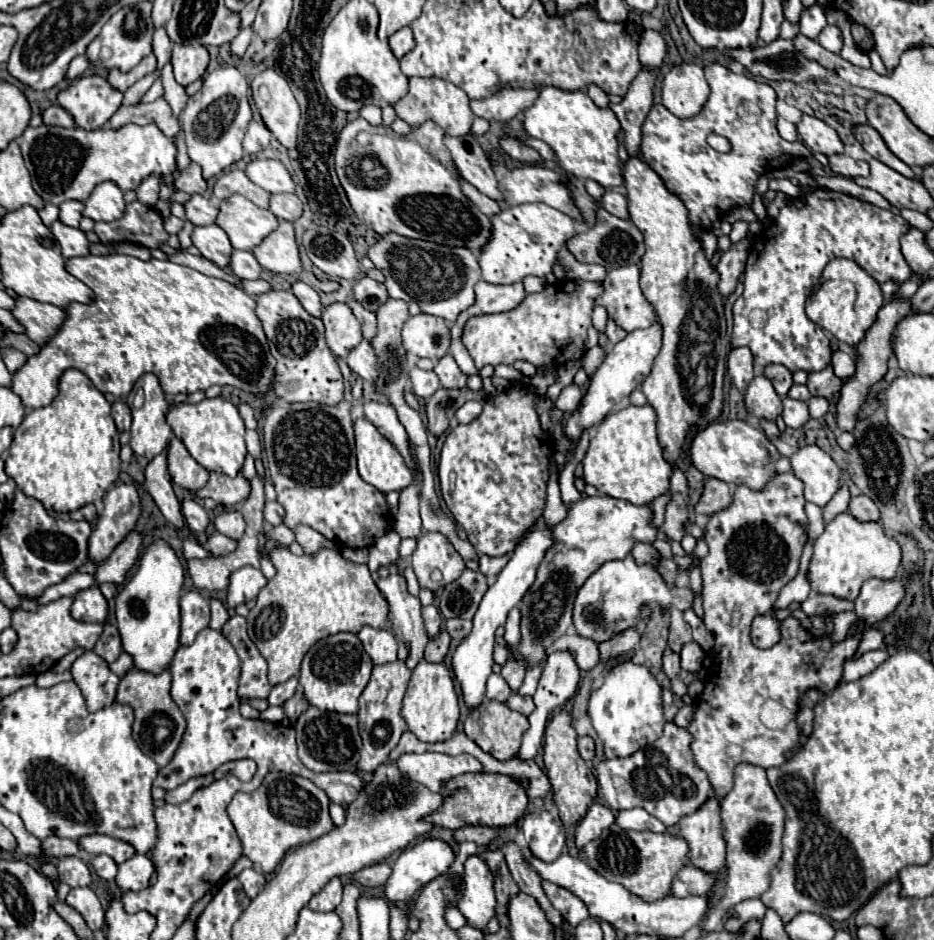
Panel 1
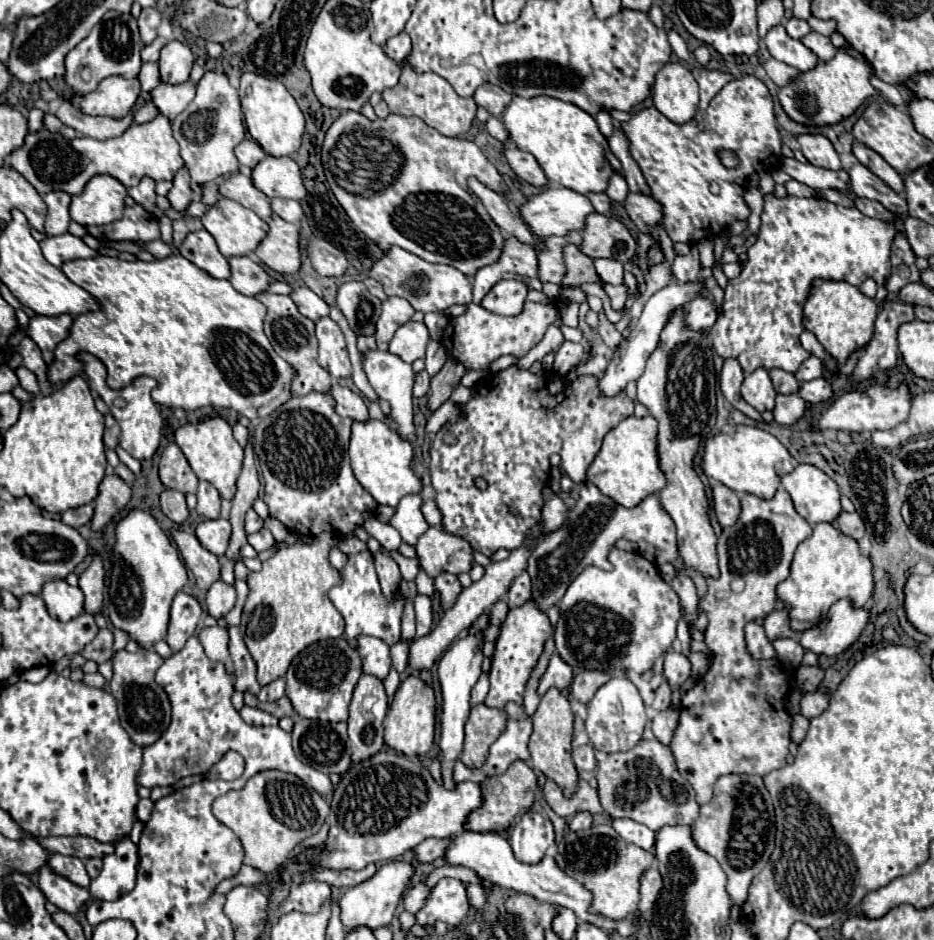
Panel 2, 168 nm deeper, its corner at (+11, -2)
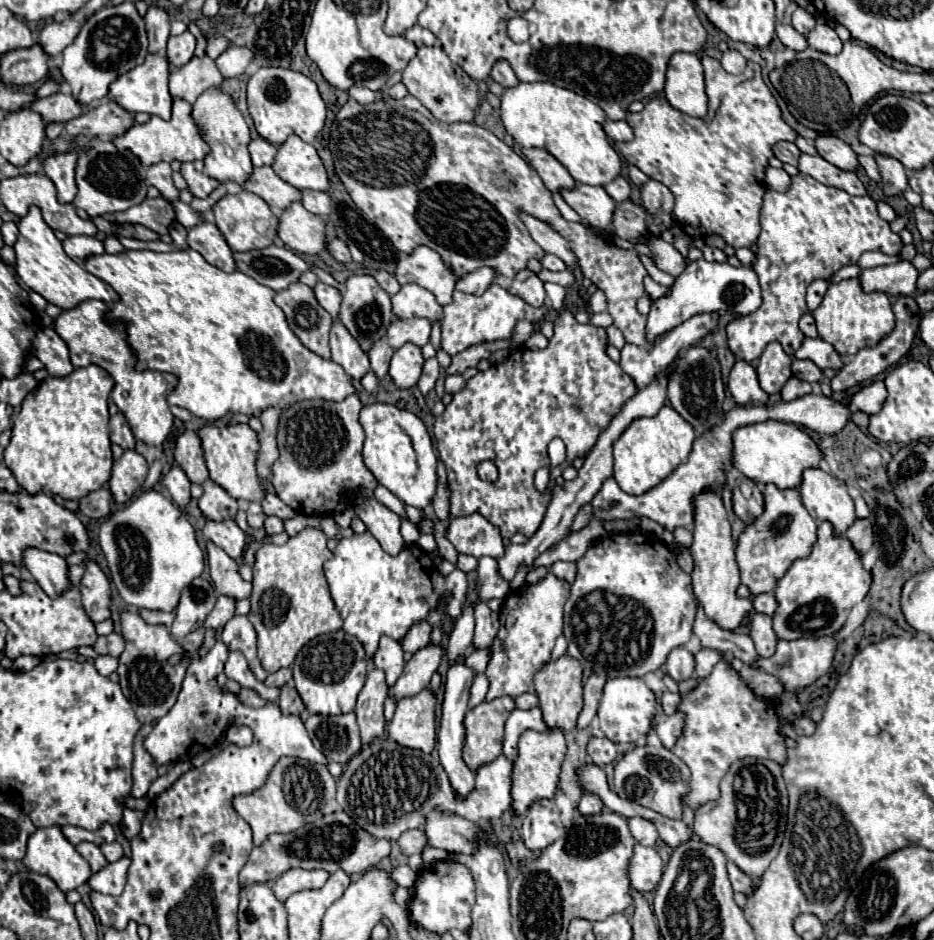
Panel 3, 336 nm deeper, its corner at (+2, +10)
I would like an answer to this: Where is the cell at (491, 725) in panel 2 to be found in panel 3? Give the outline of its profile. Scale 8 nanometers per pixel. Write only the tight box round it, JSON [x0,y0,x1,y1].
[464,697,514,771]

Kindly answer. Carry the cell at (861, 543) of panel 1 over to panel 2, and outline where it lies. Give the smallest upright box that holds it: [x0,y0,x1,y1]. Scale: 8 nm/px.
[777,523,873,633]

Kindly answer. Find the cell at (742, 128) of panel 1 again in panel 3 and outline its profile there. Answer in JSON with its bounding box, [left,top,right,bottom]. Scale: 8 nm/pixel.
[614,55,798,249]

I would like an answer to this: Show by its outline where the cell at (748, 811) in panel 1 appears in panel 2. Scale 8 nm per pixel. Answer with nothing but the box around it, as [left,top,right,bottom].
[691,775,775,905]

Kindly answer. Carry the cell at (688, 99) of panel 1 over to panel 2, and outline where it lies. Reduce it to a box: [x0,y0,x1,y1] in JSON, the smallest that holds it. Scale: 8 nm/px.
[653,63,699,123]

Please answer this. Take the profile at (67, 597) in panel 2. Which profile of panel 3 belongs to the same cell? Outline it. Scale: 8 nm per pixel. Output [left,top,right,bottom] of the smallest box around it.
[24,549,72,599]

